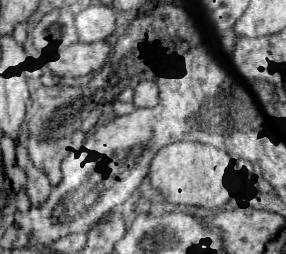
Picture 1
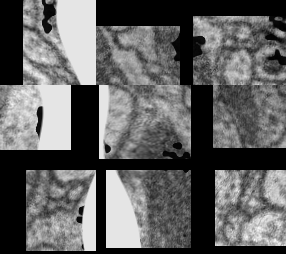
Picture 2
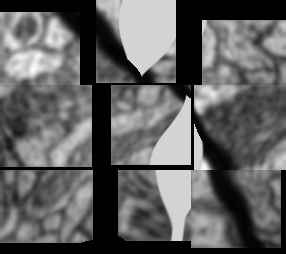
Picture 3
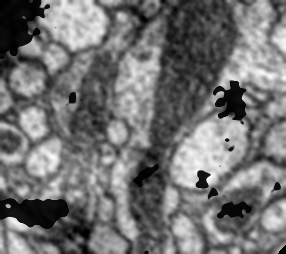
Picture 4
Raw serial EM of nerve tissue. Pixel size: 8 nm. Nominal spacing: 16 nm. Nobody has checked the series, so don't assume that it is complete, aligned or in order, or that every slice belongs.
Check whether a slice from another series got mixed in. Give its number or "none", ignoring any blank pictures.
none

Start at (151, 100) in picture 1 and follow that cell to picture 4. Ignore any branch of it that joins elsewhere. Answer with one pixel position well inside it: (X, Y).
(118, 132)

